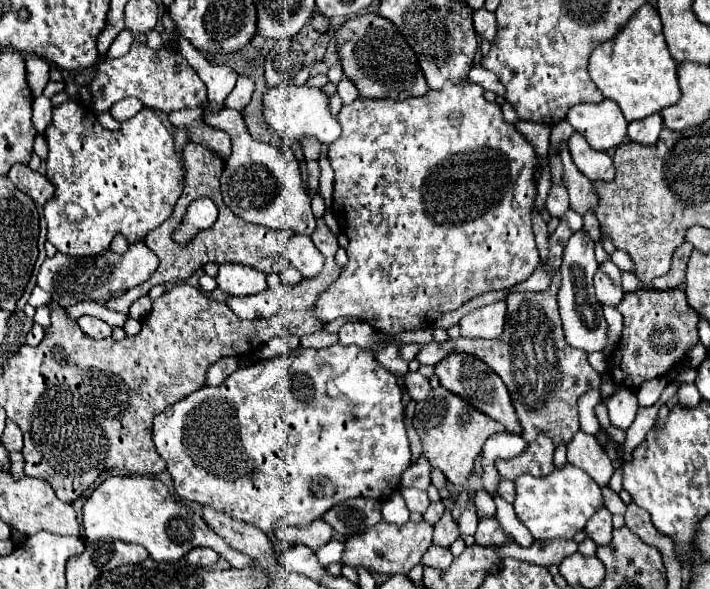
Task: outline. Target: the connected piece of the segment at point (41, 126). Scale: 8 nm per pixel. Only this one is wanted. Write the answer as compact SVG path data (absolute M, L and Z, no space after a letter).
M39 96L37 104L33 100L33 126L37 128L39 134L43 134L45 128L51 124L51 118L53 118L53 104L51 104L51 100L45 98L45 96Z

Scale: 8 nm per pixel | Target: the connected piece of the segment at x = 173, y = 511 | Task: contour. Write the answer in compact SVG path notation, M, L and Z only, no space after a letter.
M149 476L105 478L83 504L83 528L87 540L113 538L129 544L141 544L149 552L149 556L159 562L175 562L183 558L191 548L209 546L217 550L231 564L231 568L249 566L249 558L235 554L233 548L225 546L225 542L217 538L217 534L213 534L213 530L197 512L193 516L183 500L177 502L161 480Z

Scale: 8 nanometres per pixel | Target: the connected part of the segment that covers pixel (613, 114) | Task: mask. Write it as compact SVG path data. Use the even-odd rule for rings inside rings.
M613 100L573 106L567 114L567 122L599 152L617 148L627 138L625 116Z

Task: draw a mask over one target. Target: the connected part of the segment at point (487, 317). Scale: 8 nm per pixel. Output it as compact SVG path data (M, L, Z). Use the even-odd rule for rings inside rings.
M497 300L495 304L481 306L471 310L467 316L461 318L459 328L463 338L499 338L505 326L505 300Z

